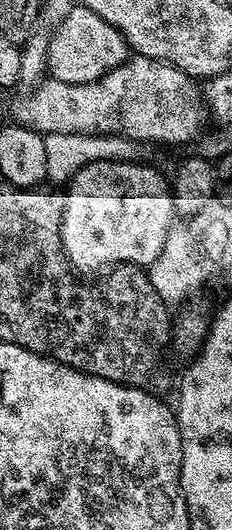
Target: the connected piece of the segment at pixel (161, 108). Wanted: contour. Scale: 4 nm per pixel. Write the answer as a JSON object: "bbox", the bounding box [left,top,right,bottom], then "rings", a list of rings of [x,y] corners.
{"bbox":[16,57,207,146],"rings":[[[130,57],[119,68],[87,84],[67,84],[50,77],[30,90],[33,91],[30,92],[29,99],[17,106],[16,121],[42,136],[47,134],[122,134],[124,138],[133,138],[137,142],[146,144],[162,142],[165,146],[185,144],[187,146],[196,142],[207,130],[205,126],[207,103],[203,97],[202,87],[179,68],[154,58]]]}

